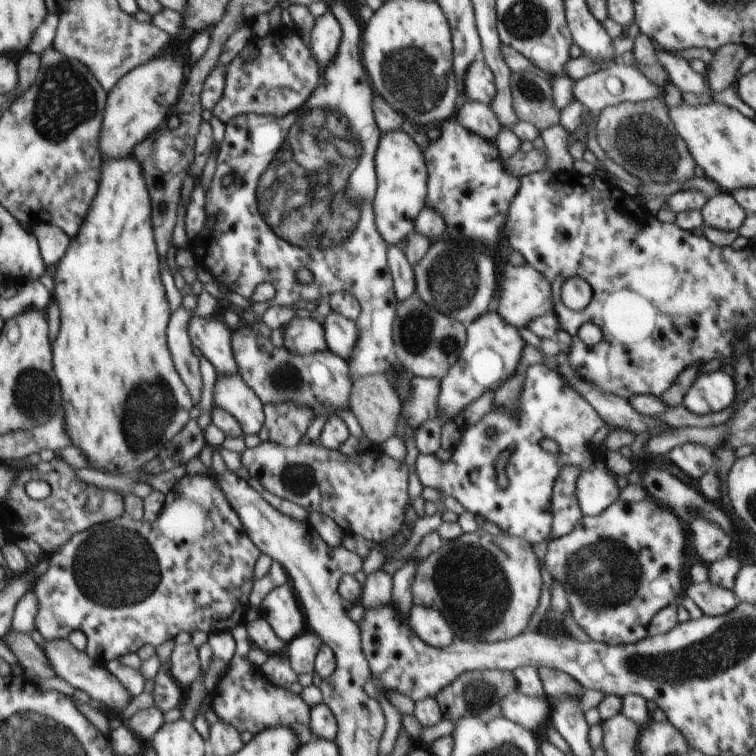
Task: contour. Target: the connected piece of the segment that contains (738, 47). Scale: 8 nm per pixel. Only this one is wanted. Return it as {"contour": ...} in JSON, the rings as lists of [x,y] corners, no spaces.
{"contour":[[[732,43],[717,48],[713,53],[717,61],[708,75],[712,92],[730,89],[735,82],[736,72],[750,50],[743,44]]]}

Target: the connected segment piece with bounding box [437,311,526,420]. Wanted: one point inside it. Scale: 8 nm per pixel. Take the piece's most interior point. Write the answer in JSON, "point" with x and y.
{"point":[493,348]}

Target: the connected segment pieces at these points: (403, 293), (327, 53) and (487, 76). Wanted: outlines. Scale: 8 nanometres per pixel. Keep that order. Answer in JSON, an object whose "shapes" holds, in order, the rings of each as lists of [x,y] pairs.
{"shapes":[[[[398,245],[387,247],[387,261],[393,278],[393,287],[398,302],[416,294],[413,266],[408,262],[405,252]]],[[[330,10],[315,17],[311,34],[311,47],[319,62],[326,65],[332,62],[339,49],[343,35],[338,19]]],[[[479,55],[468,65],[463,76],[463,95],[467,101],[489,104],[495,97],[496,87],[492,69],[486,64],[485,56]]]]}

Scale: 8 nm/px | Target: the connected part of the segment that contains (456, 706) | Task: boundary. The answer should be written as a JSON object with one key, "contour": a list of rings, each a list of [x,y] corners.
{"contour":[[[484,669],[462,673],[448,686],[440,688],[434,697],[446,720],[457,721],[464,717],[476,717],[490,722],[492,719],[504,717],[500,706],[501,700],[514,692],[518,690],[513,671]]]}

